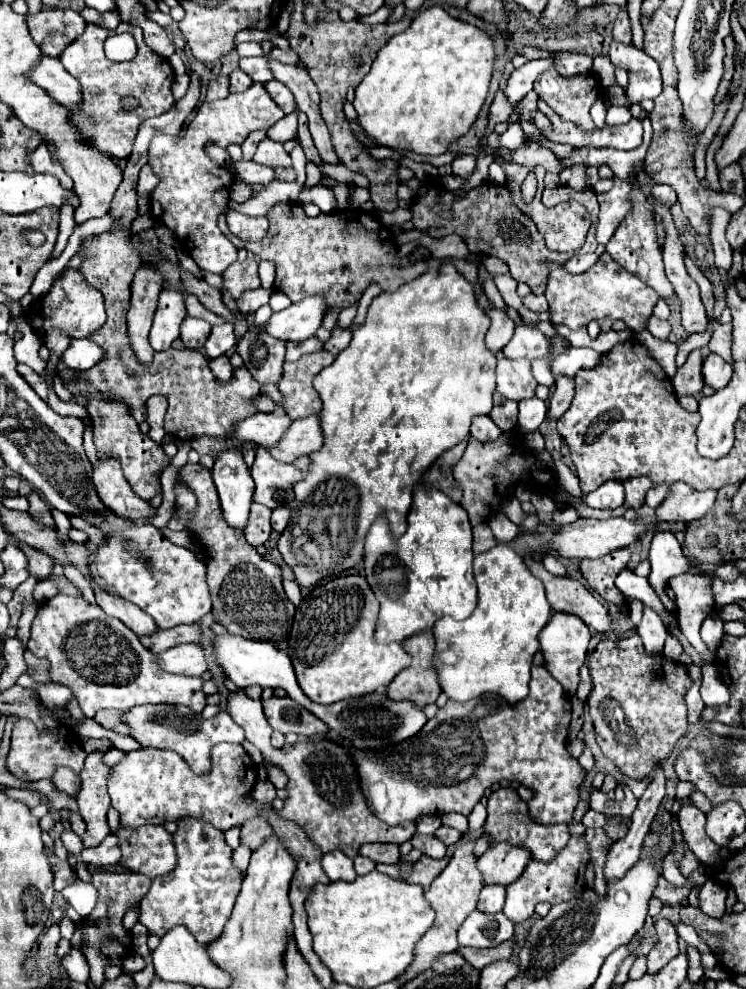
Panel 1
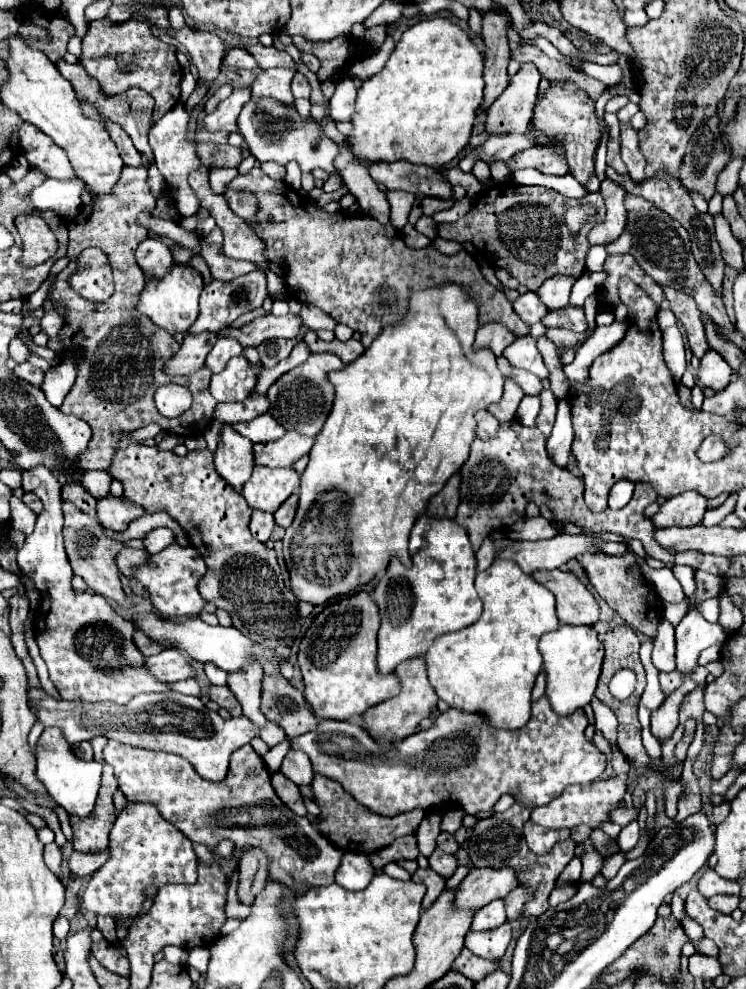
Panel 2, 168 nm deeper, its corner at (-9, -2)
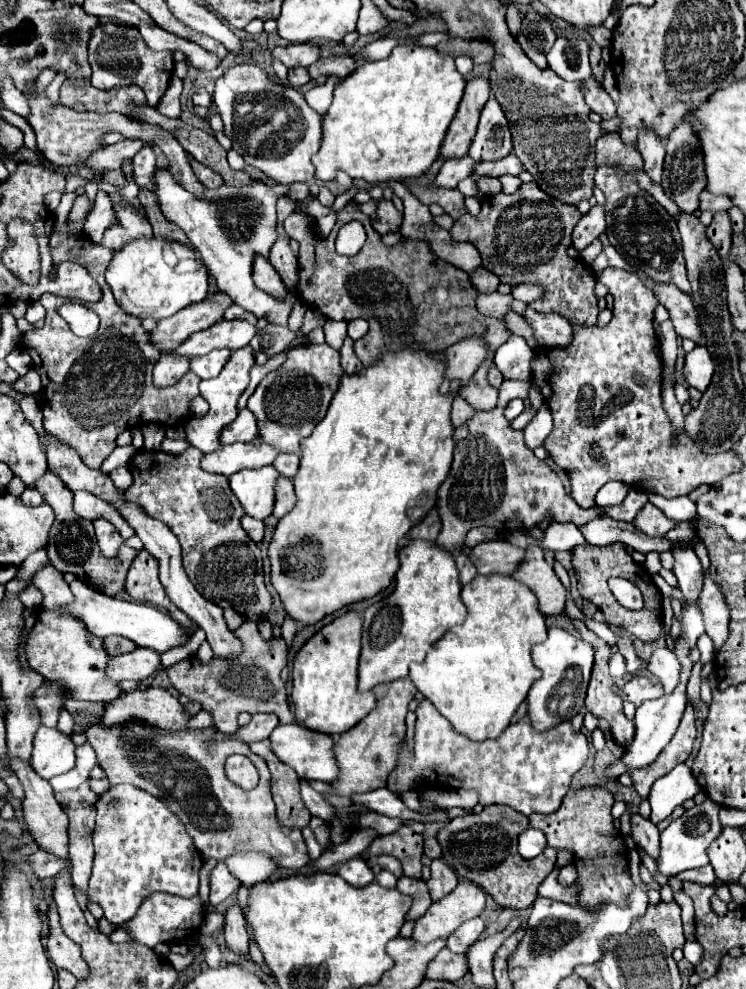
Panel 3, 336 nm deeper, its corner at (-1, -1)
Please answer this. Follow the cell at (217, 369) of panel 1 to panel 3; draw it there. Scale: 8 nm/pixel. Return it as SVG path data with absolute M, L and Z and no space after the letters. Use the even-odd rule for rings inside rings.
M240 348L236 352L232 352L228 364L222 368L222 372L216 376L216 378L210 378L210 380L202 380L200 382L200 396L210 404L210 410L204 418L190 418L184 426L184 432L186 432L186 440L188 444L192 444L194 448L198 448L200 452L214 452L216 448L220 448L220 432L224 430L224 426L232 424L232 420L238 416L238 408L236 408L236 402L240 398L240 394L246 390L248 386L248 372L254 364L254 354L252 354L252 348Z

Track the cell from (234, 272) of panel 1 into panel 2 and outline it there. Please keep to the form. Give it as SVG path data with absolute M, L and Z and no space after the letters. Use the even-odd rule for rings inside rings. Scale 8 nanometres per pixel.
M252 271L248 275L242 275L242 277L238 277L234 281L226 281L226 283L212 281L210 285L204 287L204 291L200 295L200 313L198 313L198 319L192 323L192 327L188 329L188 333L190 335L204 333L204 331L218 333L224 327L228 327L242 313L248 313L248 311L254 311L256 307L260 307L266 295L268 295L266 275L260 271Z

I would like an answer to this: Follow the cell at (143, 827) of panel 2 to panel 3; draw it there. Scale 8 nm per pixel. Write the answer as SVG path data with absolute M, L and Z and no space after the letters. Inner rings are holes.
M118 784L98 798L96 812L96 854L86 896L102 906L110 924L120 926L132 920L142 900L156 890L184 898L198 892L198 872L204 860L196 852L184 824L162 800L132 784Z

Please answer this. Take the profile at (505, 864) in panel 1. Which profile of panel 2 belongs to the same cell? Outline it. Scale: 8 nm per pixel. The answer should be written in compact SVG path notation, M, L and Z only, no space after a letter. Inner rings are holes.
M470 869L456 889L454 907L478 911L490 901L504 899L518 885L512 869Z

